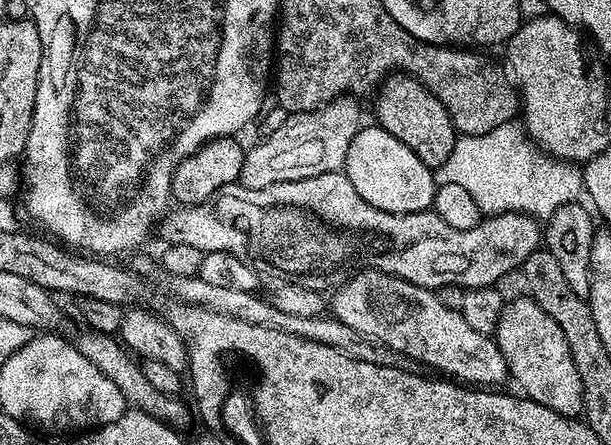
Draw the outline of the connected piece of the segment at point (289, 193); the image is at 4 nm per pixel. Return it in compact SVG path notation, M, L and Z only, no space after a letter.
M344 170L319 173L319 177L307 177L303 181L276 183L267 189L230 185L222 187L208 203L198 203L195 207L181 205L176 209L170 210L159 223L162 237L170 244L194 246L204 253L231 253L252 263L258 273L274 271L282 275L282 280L301 283L319 292L326 290L325 278L343 270L345 263L349 262L361 263L357 265L430 289L492 287L500 284L500 279L511 274L516 267L518 270L543 243L542 224L534 216L522 215L519 211L482 218L475 229L451 229L451 225L432 209L406 215L384 212L368 204L356 192Z

